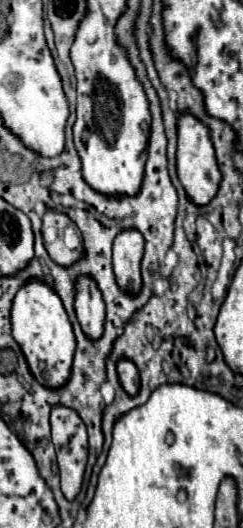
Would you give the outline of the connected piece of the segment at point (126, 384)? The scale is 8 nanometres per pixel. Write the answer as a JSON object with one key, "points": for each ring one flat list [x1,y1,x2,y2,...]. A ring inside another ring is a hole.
{"points":[[123,358,117,364,117,372,119,372,119,382,125,388,125,392,129,396,135,396,139,392,139,372,137,372,135,364,131,360]]}

